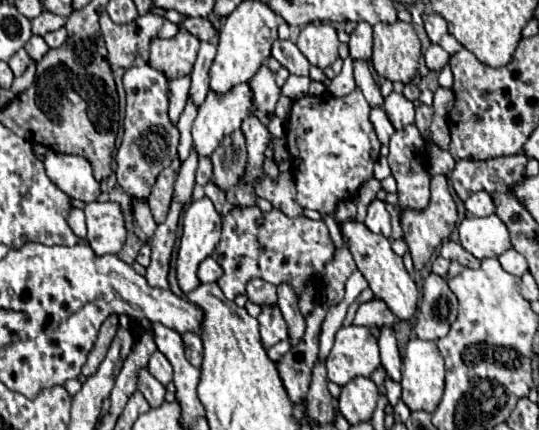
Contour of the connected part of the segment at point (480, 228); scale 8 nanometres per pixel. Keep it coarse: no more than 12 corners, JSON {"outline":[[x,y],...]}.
{"outline":[[492,214],[466,216],[460,244],[476,258],[510,250],[504,222]]}

